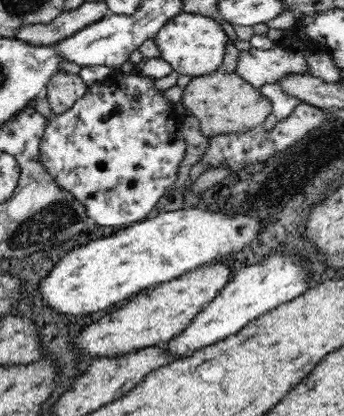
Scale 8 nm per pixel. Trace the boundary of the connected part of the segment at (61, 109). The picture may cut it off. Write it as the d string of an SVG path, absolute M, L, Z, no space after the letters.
M67 71L54 74L49 79L45 91L52 116L68 112L70 107L86 94L88 89L79 74Z

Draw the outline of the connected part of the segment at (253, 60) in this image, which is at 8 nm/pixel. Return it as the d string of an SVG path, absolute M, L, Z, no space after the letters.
M278 44L270 50L260 50L251 46L246 52L239 52L236 72L254 88L260 90L265 84L279 84L279 80L288 75L306 75L310 70L303 48L292 49Z

